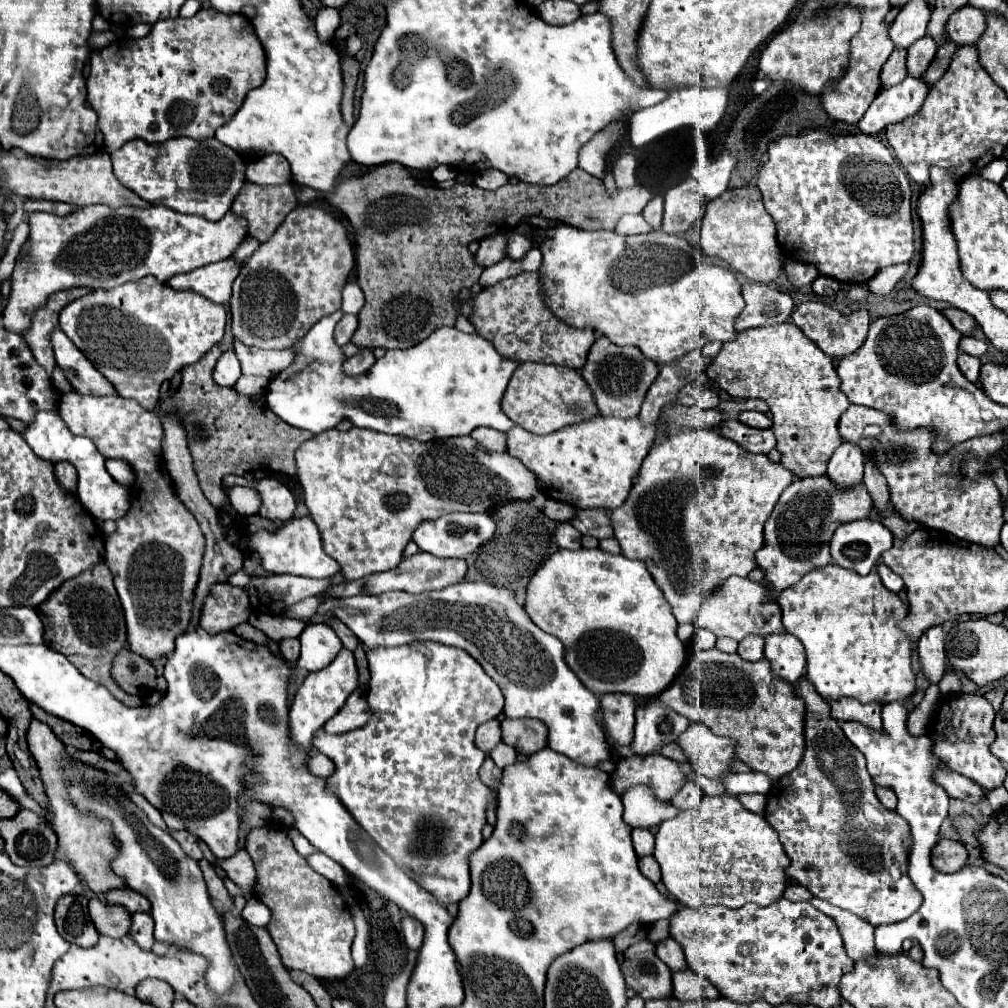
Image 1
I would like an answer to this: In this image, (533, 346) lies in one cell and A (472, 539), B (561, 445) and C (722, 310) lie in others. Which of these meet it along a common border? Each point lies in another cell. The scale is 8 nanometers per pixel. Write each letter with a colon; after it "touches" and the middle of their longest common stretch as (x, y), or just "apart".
A: apart
B: apart
C: touches (555, 314)

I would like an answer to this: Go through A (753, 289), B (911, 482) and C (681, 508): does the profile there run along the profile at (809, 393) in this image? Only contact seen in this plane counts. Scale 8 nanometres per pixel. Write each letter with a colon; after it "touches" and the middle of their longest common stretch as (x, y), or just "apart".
A: touches (762, 325)
B: touches (838, 423)
C: touches (788, 469)

